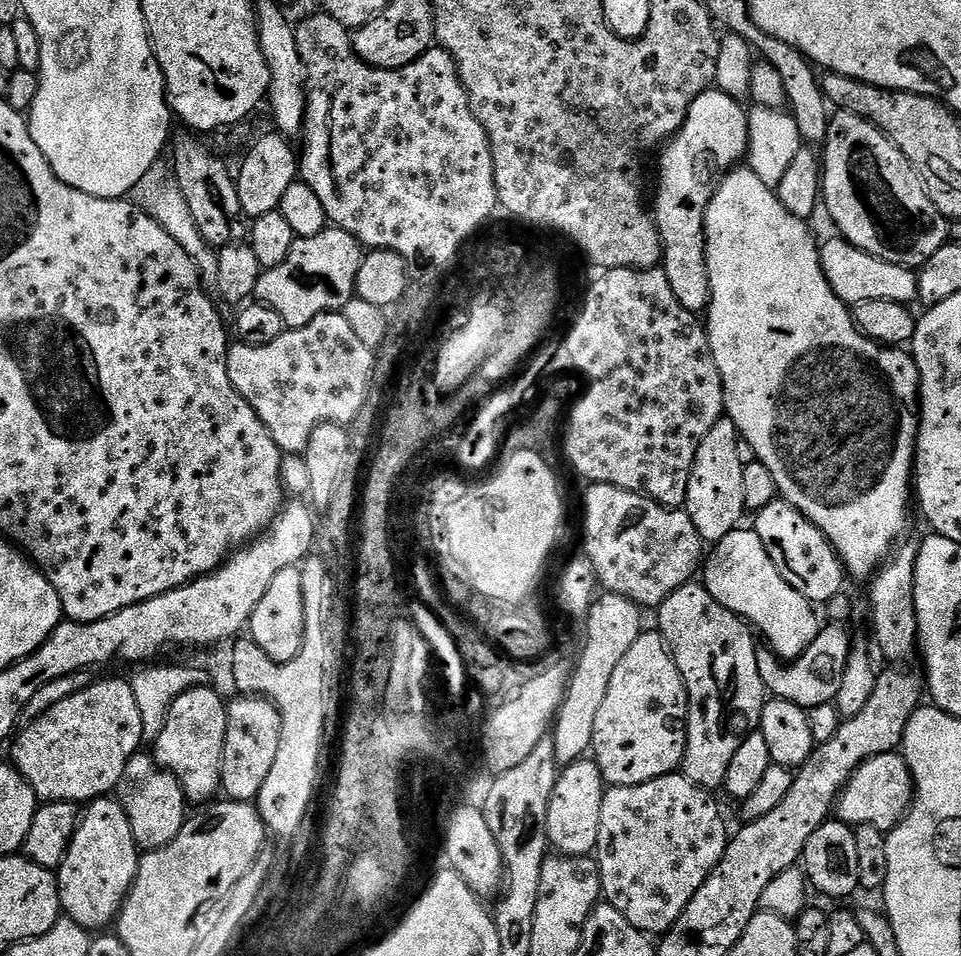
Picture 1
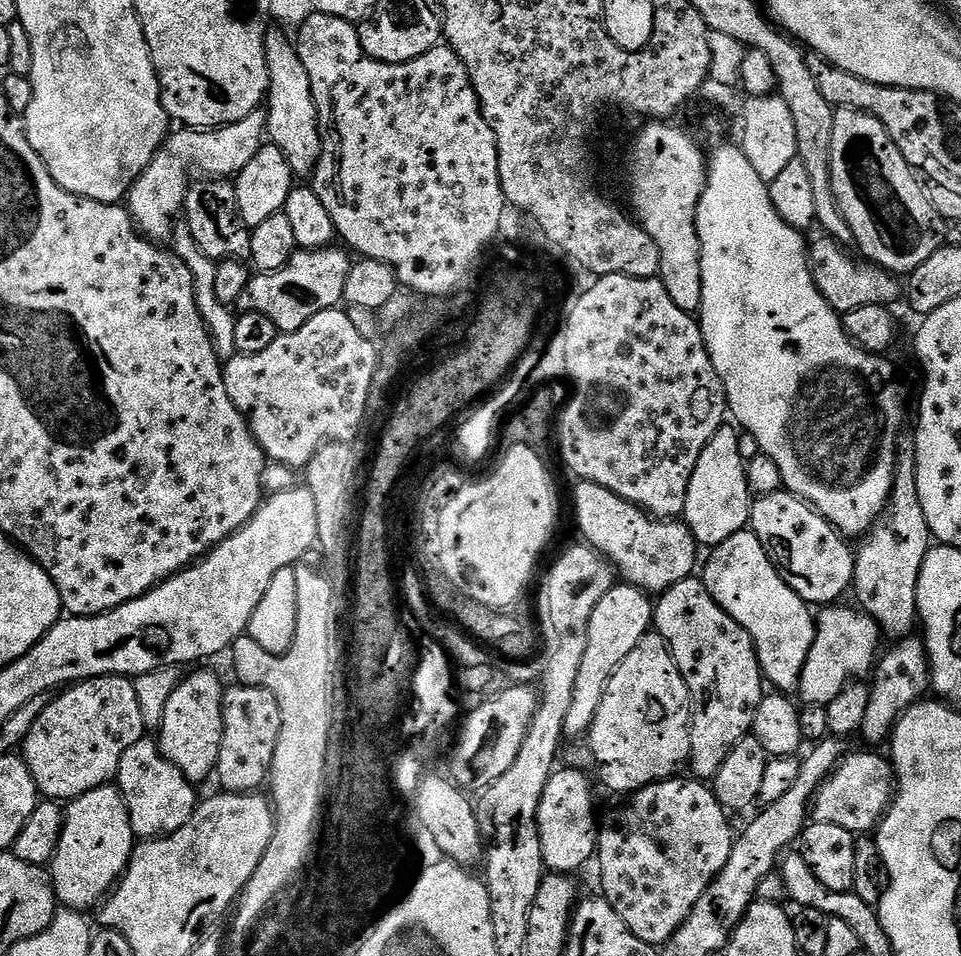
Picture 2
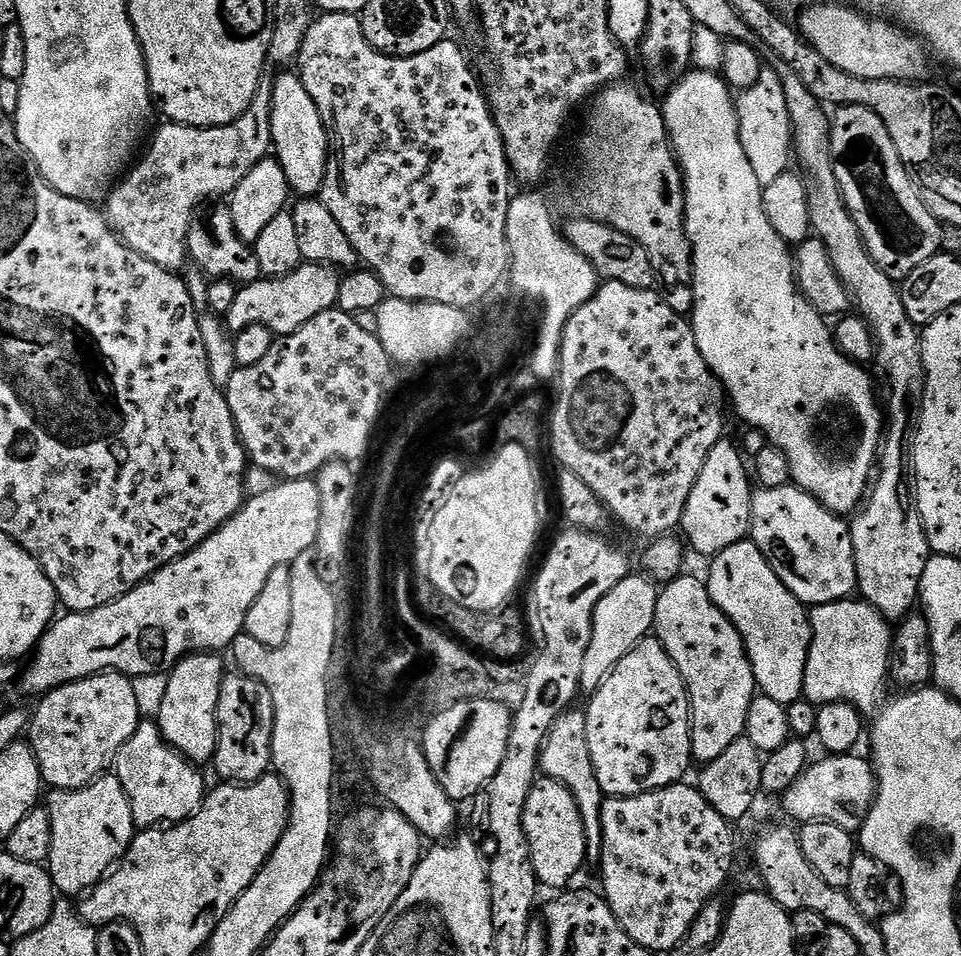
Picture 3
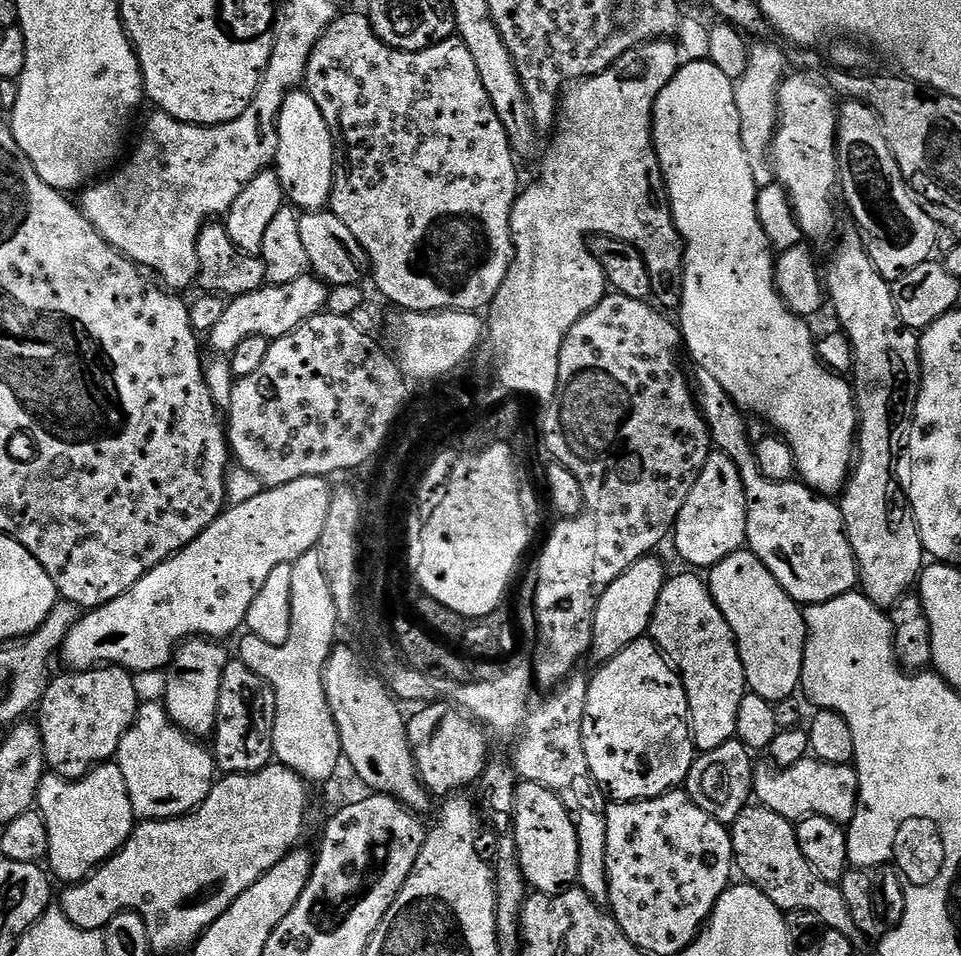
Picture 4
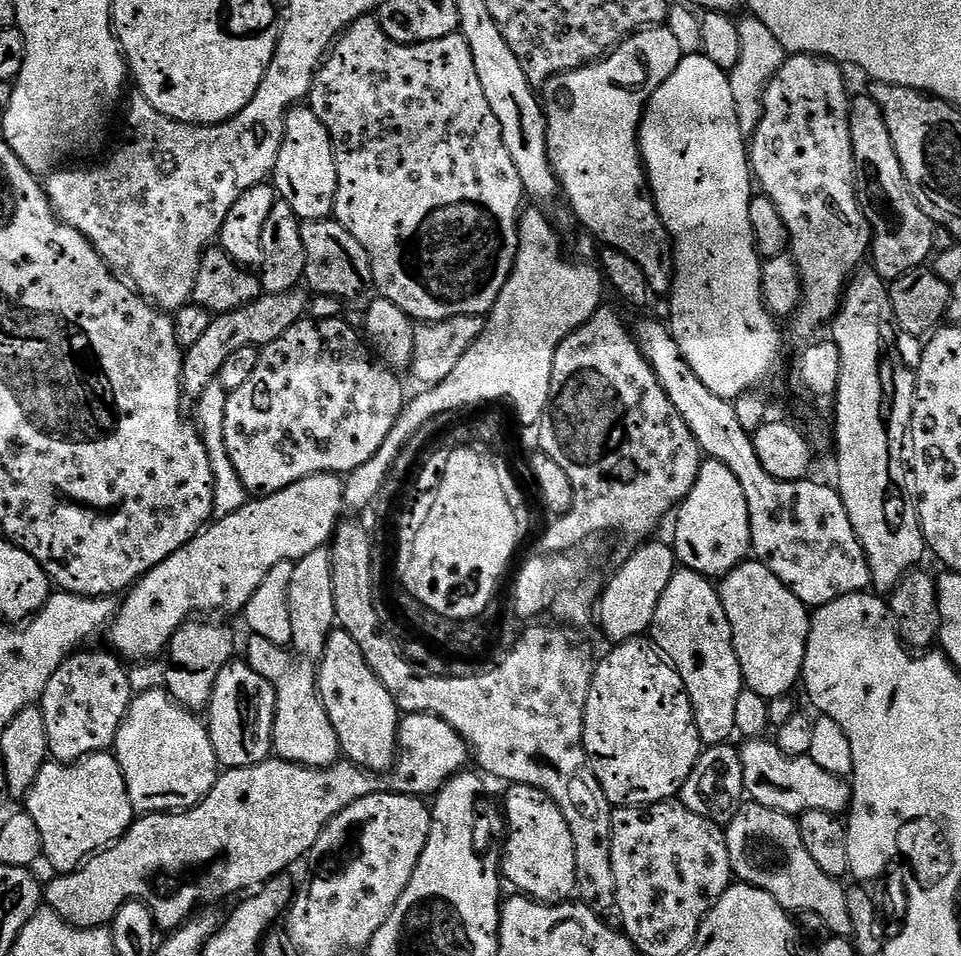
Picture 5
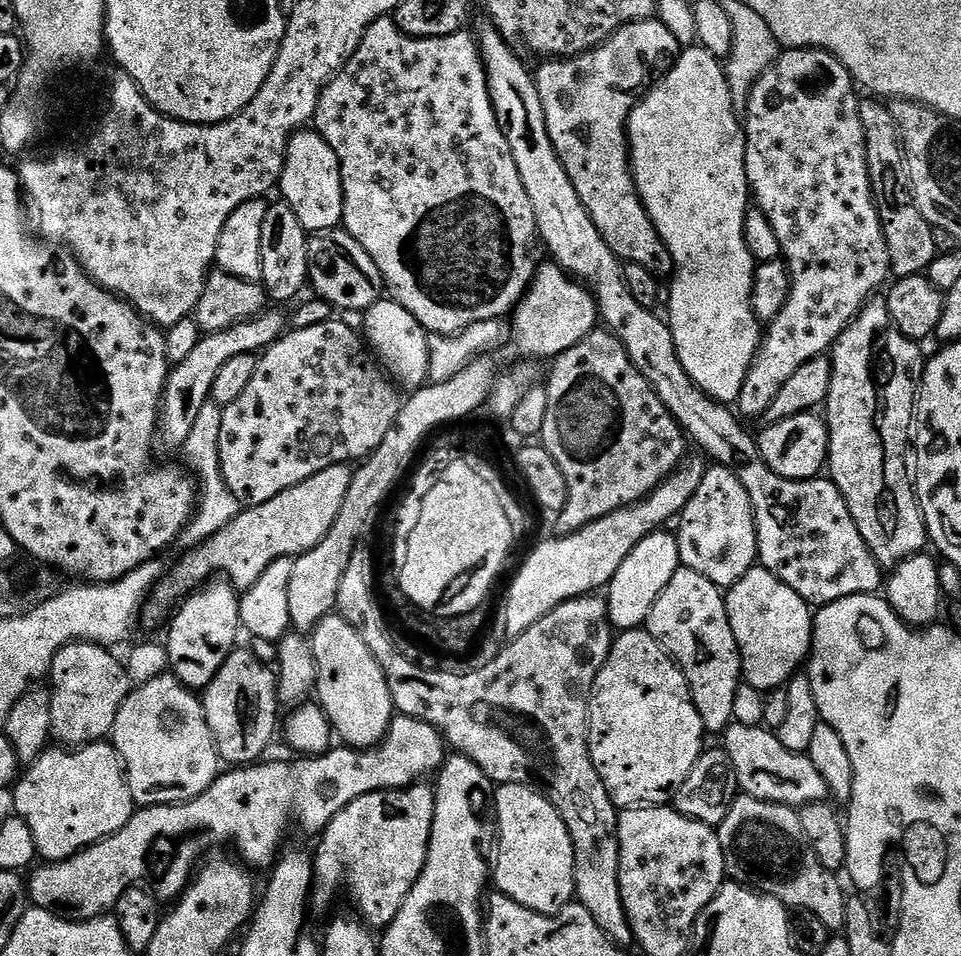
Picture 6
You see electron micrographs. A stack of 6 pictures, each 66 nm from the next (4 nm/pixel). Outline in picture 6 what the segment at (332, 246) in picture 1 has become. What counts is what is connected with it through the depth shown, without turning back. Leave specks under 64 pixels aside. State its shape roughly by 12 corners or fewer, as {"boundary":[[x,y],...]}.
{"boundary":[[265,310],[209,332],[168,373],[162,440],[183,449],[230,358],[260,354],[286,331]]}

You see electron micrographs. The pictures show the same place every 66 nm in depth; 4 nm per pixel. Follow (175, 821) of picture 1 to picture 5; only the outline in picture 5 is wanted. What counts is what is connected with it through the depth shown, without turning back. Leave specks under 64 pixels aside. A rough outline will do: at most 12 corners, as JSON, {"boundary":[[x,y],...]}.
{"boundary":[[164,688],[114,745],[133,813],[193,808],[216,784],[205,721]]}

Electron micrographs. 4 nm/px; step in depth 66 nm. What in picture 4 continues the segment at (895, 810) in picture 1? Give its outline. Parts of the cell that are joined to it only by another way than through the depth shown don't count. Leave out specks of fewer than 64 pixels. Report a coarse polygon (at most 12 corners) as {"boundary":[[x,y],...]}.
{"boundary":[[757,763],[763,807],[847,826],[860,782],[852,764]]}

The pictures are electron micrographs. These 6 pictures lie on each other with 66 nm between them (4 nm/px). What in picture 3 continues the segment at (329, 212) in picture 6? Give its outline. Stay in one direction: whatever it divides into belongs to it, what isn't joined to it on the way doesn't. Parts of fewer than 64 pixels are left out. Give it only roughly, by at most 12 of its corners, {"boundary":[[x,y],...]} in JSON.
{"boundary":[[299,75],[272,80],[272,146],[289,189],[316,198],[328,135]]}

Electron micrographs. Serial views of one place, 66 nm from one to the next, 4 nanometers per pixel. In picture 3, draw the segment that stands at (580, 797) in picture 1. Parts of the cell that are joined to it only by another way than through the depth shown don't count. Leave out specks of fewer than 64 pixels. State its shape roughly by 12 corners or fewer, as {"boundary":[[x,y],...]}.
{"boundary":[[537,779],[524,829],[537,881],[555,890],[585,867],[574,794]]}

